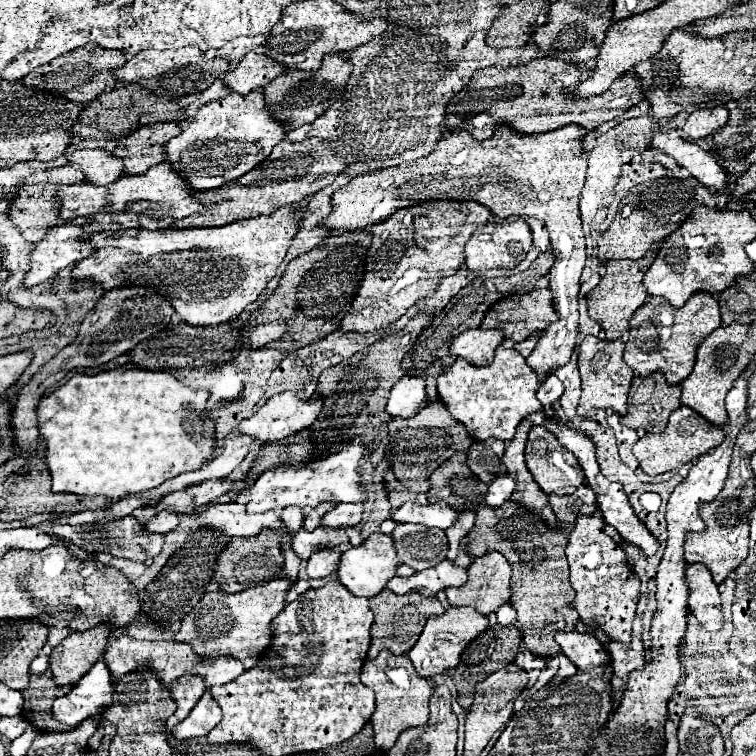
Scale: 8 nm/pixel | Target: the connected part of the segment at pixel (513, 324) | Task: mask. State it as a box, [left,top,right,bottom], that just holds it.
[481,288,557,342]

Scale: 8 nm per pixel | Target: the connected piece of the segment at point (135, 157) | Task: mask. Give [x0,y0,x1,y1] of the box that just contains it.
[113,122,181,174]

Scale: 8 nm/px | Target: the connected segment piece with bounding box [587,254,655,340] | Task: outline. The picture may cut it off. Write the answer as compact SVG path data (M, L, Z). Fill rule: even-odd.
M647 254L641 260L609 260L605 264L605 268L607 268L605 276L587 294L589 316L595 316L595 320L599 320L606 339L615 340L627 336L631 316L647 300L647 292L643 292L643 276L645 276L645 272L653 260L655 260L655 254Z

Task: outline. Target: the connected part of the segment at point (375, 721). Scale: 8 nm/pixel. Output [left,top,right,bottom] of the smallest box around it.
[361,650,431,750]

